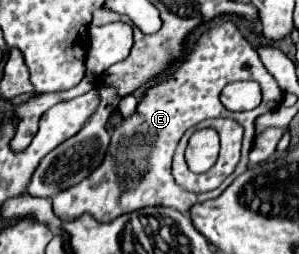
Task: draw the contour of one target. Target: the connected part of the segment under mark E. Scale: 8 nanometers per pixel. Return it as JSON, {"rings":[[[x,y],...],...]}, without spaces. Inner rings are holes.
{"rings":[[[231,22],[214,23],[199,38],[197,48],[185,54],[185,58],[181,58],[181,64],[163,80],[159,80],[159,84],[153,84],[147,90],[143,102],[139,102],[137,112],[131,118],[123,120],[121,128],[117,128],[117,132],[111,134],[111,146],[101,166],[83,182],[53,196],[53,212],[63,222],[75,220],[83,214],[91,214],[99,222],[111,222],[121,214],[129,214],[147,206],[171,206],[187,214],[193,204],[217,198],[235,180],[235,176],[247,170],[247,162],[249,162],[247,156],[249,156],[249,150],[253,144],[253,132],[255,132],[253,122],[259,114],[271,112],[273,108],[277,108],[281,98],[283,98],[283,92],[277,80],[267,72],[257,50],[243,38],[239,29]],[[237,80],[255,80],[261,84],[263,100],[257,108],[249,112],[231,112],[221,104],[219,100],[221,90],[229,82],[237,82]],[[217,116],[235,118],[245,128],[237,174],[233,174],[233,178],[227,178],[213,192],[207,192],[207,194],[187,192],[179,188],[175,180],[171,178],[173,152],[177,148],[179,138],[185,134],[187,128],[195,126],[197,122],[205,118],[217,118]]]}

